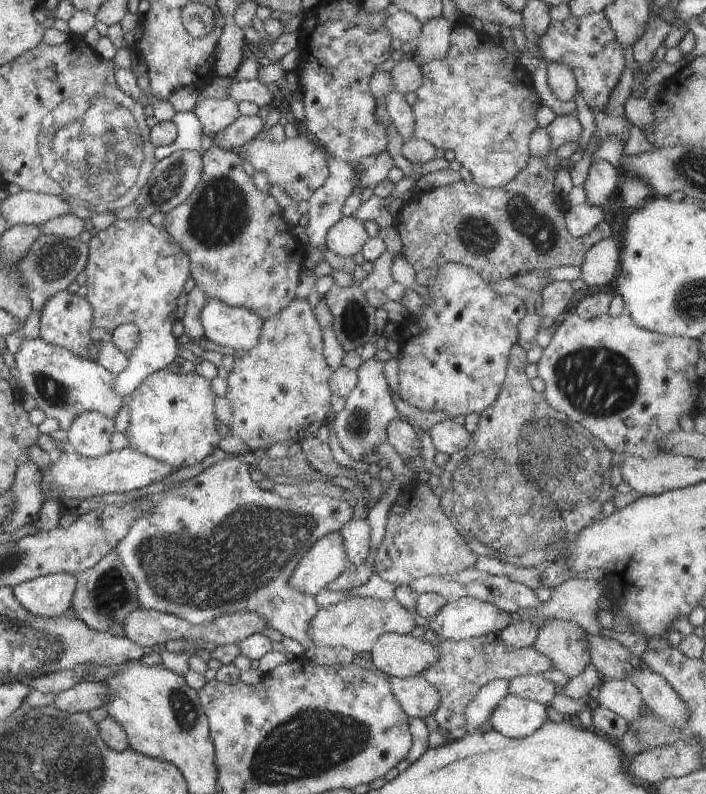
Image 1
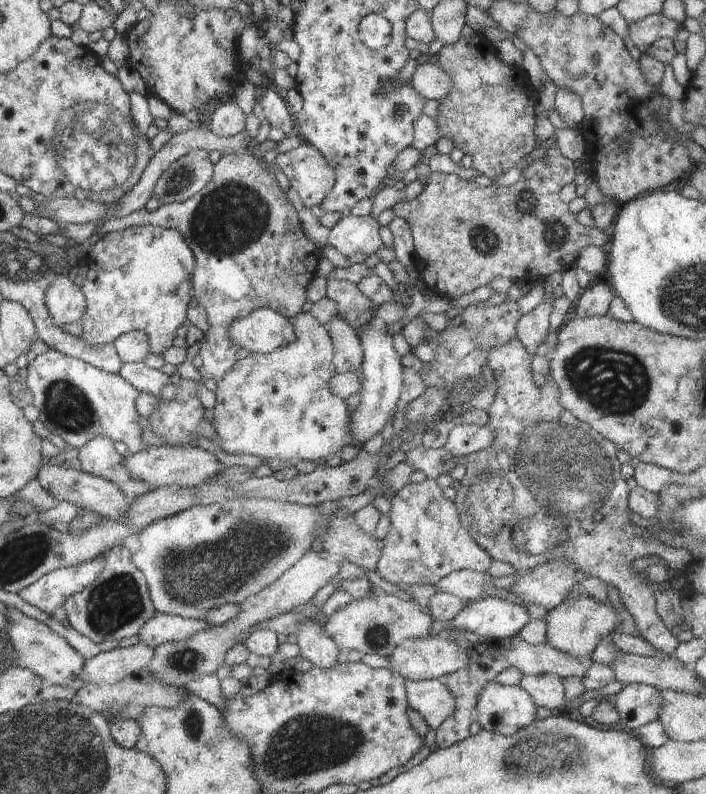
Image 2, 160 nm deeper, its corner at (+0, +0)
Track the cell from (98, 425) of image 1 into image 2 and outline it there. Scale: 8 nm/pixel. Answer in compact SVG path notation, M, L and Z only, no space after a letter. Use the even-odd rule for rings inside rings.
M94 436L78 449L81 470L116 483L130 501L138 500L138 497L154 490L147 482L133 479L127 473L127 468L120 465L124 457L116 452L110 437Z

